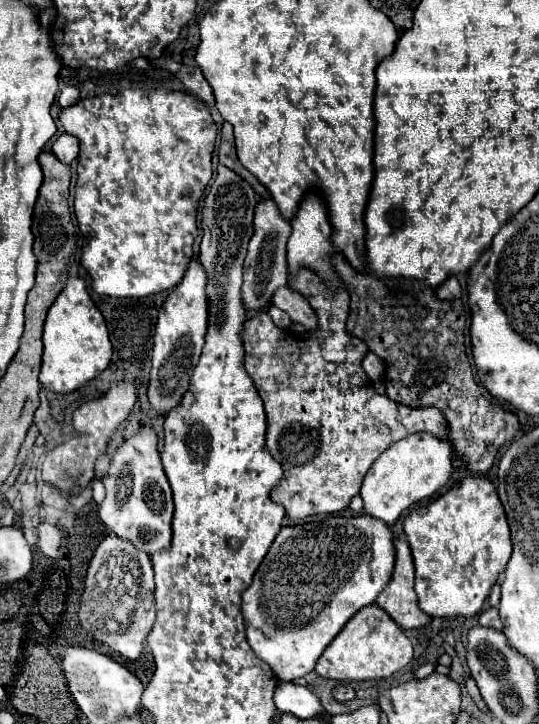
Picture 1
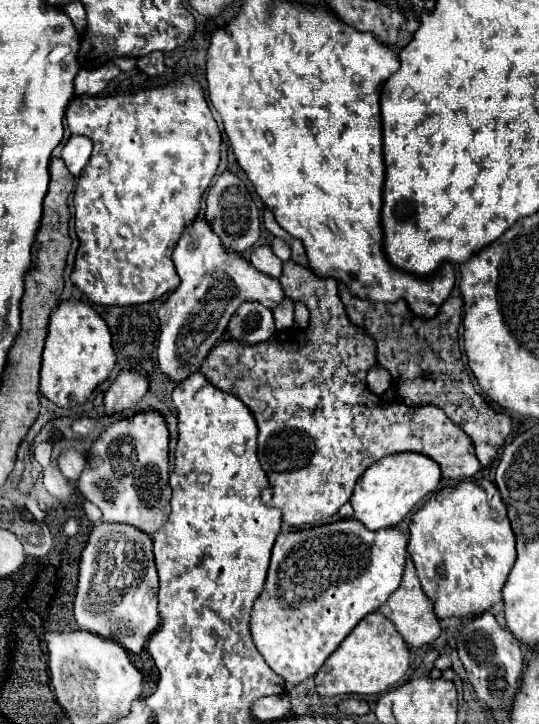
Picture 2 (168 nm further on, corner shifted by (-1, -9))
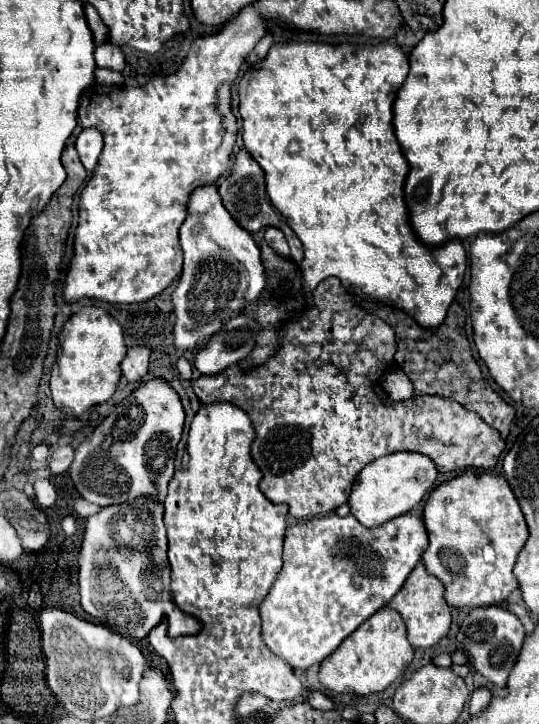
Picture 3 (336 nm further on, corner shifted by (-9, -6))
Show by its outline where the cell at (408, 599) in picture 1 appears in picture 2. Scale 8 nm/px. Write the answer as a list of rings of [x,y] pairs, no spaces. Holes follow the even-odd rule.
[[[408,556],[406,558],[406,570],[404,570],[404,578],[402,578],[402,584],[398,586],[398,590],[388,598],[388,602],[384,602],[384,606],[380,606],[380,612],[390,618],[396,626],[396,630],[402,634],[404,642],[410,644],[410,646],[424,646],[432,640],[436,640],[440,636],[440,624],[438,624],[438,618],[434,614],[434,608],[432,604],[426,602],[426,596],[420,588],[420,580],[416,576],[416,570],[414,570],[414,562],[412,558]]]

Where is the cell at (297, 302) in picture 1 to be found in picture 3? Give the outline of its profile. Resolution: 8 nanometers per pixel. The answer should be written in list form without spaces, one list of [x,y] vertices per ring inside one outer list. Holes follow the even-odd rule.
[[[200,185],[192,191],[188,199],[188,215],[184,225],[180,227],[180,243],[184,251],[184,265],[180,273],[180,281],[176,291],[172,293],[172,303],[176,311],[176,327],[174,327],[174,343],[180,351],[196,351],[198,345],[206,343],[208,337],[214,335],[214,331],[220,331],[220,327],[232,319],[238,317],[242,307],[256,299],[264,291],[264,269],[260,259],[260,249],[252,241],[250,233],[242,229],[236,219],[226,211],[222,205],[222,199],[218,195],[218,185]]]

